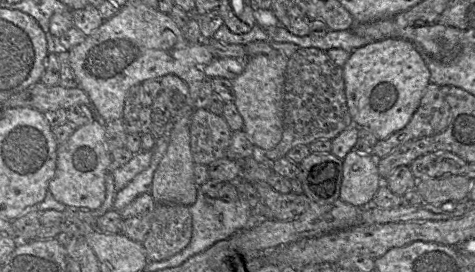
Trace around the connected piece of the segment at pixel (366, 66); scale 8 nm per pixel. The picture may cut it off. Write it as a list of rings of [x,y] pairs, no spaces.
[[[385,38],[355,49],[343,66],[346,103],[353,124],[367,128],[378,140],[404,128],[430,83],[420,50],[402,38]]]

